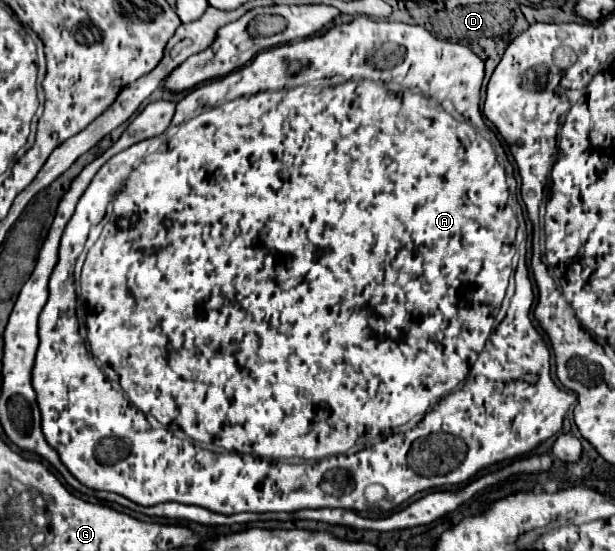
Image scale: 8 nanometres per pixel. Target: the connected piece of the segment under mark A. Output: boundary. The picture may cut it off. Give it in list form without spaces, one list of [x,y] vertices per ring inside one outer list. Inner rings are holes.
[[[358,16],[358,18],[354,18],[354,20],[352,20],[352,22],[350,22],[350,24],[340,24],[340,26],[334,26],[334,28],[330,28],[330,30],[328,30],[328,32],[326,32],[326,34],[322,34],[322,36],[314,36],[314,38],[306,38],[306,40],[298,40],[298,42],[288,42],[288,44],[282,44],[282,46],[274,46],[274,48],[270,48],[270,50],[262,50],[262,52],[260,52],[260,54],[258,54],[258,56],[256,56],[256,58],[252,58],[252,60],[250,60],[250,62],[248,62],[248,64],[246,64],[246,66],[242,66],[242,68],[240,68],[240,70],[234,70],[234,72],[230,72],[230,74],[228,74],[228,76],[224,76],[224,78],[218,78],[218,80],[212,80],[212,82],[208,82],[208,84],[204,84],[204,85],[200,85],[200,86],[198,86],[198,87],[196,87],[196,88],[195,88],[195,89],[193,89],[193,91],[192,91],[192,92],[191,92],[191,91],[190,91],[190,92],[189,92],[189,93],[188,93],[188,94],[187,94],[187,95],[186,95],[186,96],[185,96],[185,97],[184,97],[184,98],[183,98],[183,99],[182,99],[182,100],[180,100],[180,101],[179,101],[179,102],[178,102],[178,103],[177,103],[177,106],[176,106],[176,110],[175,110],[175,114],[174,114],[174,116],[173,116],[173,119],[172,119],[172,122],[171,122],[171,123],[170,123],[170,126],[169,126],[169,127],[168,127],[168,128],[167,128],[167,129],[166,129],[166,132],[164,132],[164,133],[162,133],[162,136],[155,136],[155,137],[152,137],[152,138],[149,138],[149,139],[148,139],[148,140],[143,140],[143,141],[142,141],[142,142],[138,142],[138,144],[134,144],[134,146],[130,146],[130,148],[128,148],[128,150],[124,150],[124,152],[120,152],[120,154],[116,154],[116,156],[112,156],[112,158],[110,158],[110,160],[108,160],[108,162],[106,162],[106,164],[104,164],[104,166],[102,166],[102,168],[100,168],[100,170],[98,170],[98,174],[96,174],[96,176],[94,176],[94,180],[92,180],[92,182],[90,182],[90,186],[88,186],[88,188],[86,188],[86,192],[84,192],[84,194],[82,194],[82,198],[80,198],[80,202],[78,202],[78,206],[76,206],[76,212],[74,212],[74,216],[72,216],[72,220],[70,220],[70,222],[68,222],[68,226],[66,226],[66,230],[64,230],[64,236],[62,236],[62,242],[60,242],[60,260],[58,260],[58,264],[56,264],[56,268],[54,268],[54,272],[52,272],[52,278],[50,278],[50,298],[48,298],[48,302],[46,302],[46,308],[44,308],[44,310],[42,310],[42,316],[40,316],[40,322],[38,322],[38,336],[40,336],[40,348],[38,348],[38,354],[36,354],[36,364],[34,364],[34,370],[32,370],[32,384],[34,384],[34,390],[36,390],[36,394],[38,394],[38,406],[40,406],[40,412],[42,412],[42,432],[44,432],[44,436],[46,436],[46,440],[50,440],[50,446],[52,446],[52,448],[54,448],[54,450],[56,450],[56,452],[58,452],[58,454],[60,454],[60,456],[62,456],[62,460],[64,460],[64,464],[66,464],[66,468],[70,468],[70,472],[74,472],[74,476],[78,476],[78,480],[80,480],[80,482],[82,482],[82,484],[84,484],[84,486],[88,486],[88,488],[92,488],[92,490],[106,490],[106,492],[116,492],[116,494],[122,494],[122,496],[126,496],[126,498],[130,498],[130,500],[132,500],[132,502],[136,502],[136,504],[140,504],[140,506],[156,506],[156,504],[162,504],[162,502],[180,502],[180,504],[196,504],[196,506],[202,506],[202,508],[208,508],[208,510],[212,510],[212,512],[218,512],[218,514],[238,514],[238,512],[298,512],[298,510],[306,510],[306,508],[326,508],[326,506],[330,506],[330,508],[350,508],[350,510],[356,510],[356,512],[364,512],[364,510],[372,510],[372,508],[374,508],[374,506],[368,506],[368,504],[366,504],[366,500],[364,500],[364,488],[366,488],[366,486],[370,486],[370,484],[380,484],[380,486],[384,486],[384,488],[386,488],[386,496],[384,496],[384,498],[382,498],[382,500],[380,500],[380,502],[378,502],[378,504],[376,504],[376,506],[378,506],[378,508],[380,508],[380,510],[384,510],[384,512],[390,512],[390,510],[394,510],[394,508],[398,508],[398,506],[400,506],[400,504],[402,504],[402,502],[406,502],[406,500],[408,500],[408,498],[410,498],[410,496],[414,496],[414,494],[418,494],[418,492],[424,492],[424,490],[430,490],[430,488],[440,488],[440,486],[446,486],[446,484],[460,484],[460,482],[466,482],[466,480],[468,480],[468,478],[472,478],[472,476],[474,476],[474,474],[476,474],[476,472],[478,472],[478,470],[482,470],[482,468],[486,468],[486,466],[492,466],[492,464],[496,464],[496,462],[502,462],[502,460],[508,460],[508,458],[518,458],[518,456],[522,456],[522,454],[528,454],[528,452],[530,452],[530,450],[532,450],[532,448],[536,448],[536,446],[538,446],[538,444],[540,444],[540,442],[544,442],[544,440],[546,440],[546,438],[550,438],[550,436],[554,436],[554,434],[558,434],[558,432],[560,432],[560,428],[562,428],[562,420],[564,420],[564,414],[566,414],[566,410],[568,410],[568,408],[570,408],[570,406],[572,406],[572,404],[574,404],[574,402],[576,402],[576,396],[574,396],[574,393],[573,393],[573,392],[571,392],[571,391],[567,391],[567,390],[564,390],[564,389],[562,389],[562,388],[560,388],[560,387],[558,387],[558,386],[557,386],[557,385],[556,385],[556,384],[554,384],[554,381],[553,381],[553,380],[552,380],[552,378],[550,378],[550,377],[551,377],[551,374],[550,374],[550,350],[548,350],[548,346],[546,346],[546,342],[544,342],[544,336],[542,336],[542,334],[540,334],[540,332],[538,332],[538,330],[536,330],[536,326],[532,326],[532,318],[530,318],[530,308],[532,308],[532,302],[534,302],[534,292],[532,292],[532,282],[530,282],[530,276],[528,276],[528,268],[526,268],[526,264],[524,264],[524,258],[520,258],[520,262],[518,262],[518,266],[516,266],[516,272],[514,272],[514,278],[516,278],[516,292],[514,292],[514,296],[512,296],[512,300],[510,300],[510,308],[508,308],[508,314],[506,314],[506,318],[504,318],[504,320],[502,320],[502,322],[500,322],[500,324],[498,324],[498,328],[496,328],[496,332],[494,332],[494,334],[492,334],[492,330],[494,330],[494,324],[496,324],[496,316],[498,316],[498,310],[500,310],[500,306],[502,306],[502,300],[504,300],[504,296],[506,296],[506,288],[508,288],[508,280],[510,280],[510,274],[512,274],[512,258],[514,258],[514,254],[516,254],[516,248],[514,248],[514,240],[516,240],[516,243],[521,243],[521,242],[523,242],[523,241],[525,241],[525,240],[526,240],[526,228],[525,228],[525,226],[526,226],[526,221],[525,221],[525,216],[524,216],[524,214],[523,214],[523,212],[518,212],[518,210],[517,210],[517,209],[521,209],[521,210],[522,210],[522,208],[521,208],[521,206],[520,206],[520,204],[519,204],[519,203],[518,203],[518,201],[517,201],[517,198],[516,198],[516,188],[517,188],[517,182],[516,182],[516,179],[515,179],[515,177],[514,177],[514,174],[513,174],[513,172],[514,172],[514,170],[513,170],[513,167],[512,167],[512,165],[511,165],[511,163],[510,163],[510,162],[509,162],[509,160],[508,160],[508,157],[507,157],[507,153],[506,153],[506,151],[505,151],[505,150],[504,150],[504,148],[503,148],[503,145],[502,145],[502,143],[501,143],[501,141],[500,141],[500,140],[499,140],[499,139],[498,139],[498,137],[497,137],[497,135],[496,135],[496,133],[495,133],[495,132],[494,132],[494,131],[492,131],[492,130],[490,130],[490,128],[488,128],[488,126],[486,126],[486,122],[484,122],[484,118],[482,118],[482,114],[480,114],[480,107],[479,107],[479,102],[480,102],[480,86],[482,86],[482,78],[484,78],[484,62],[482,62],[482,60],[480,60],[480,58],[478,58],[478,56],[476,56],[476,54],[474,54],[474,52],[472,52],[472,50],[470,50],[470,48],[466,48],[466,46],[462,46],[462,44],[452,44],[452,42],[448,42],[448,40],[440,40],[440,38],[436,38],[436,36],[434,36],[434,34],[430,34],[430,32],[428,32],[428,30],[426,30],[426,28],[422,28],[422,26],[410,26],[410,24],[402,24],[402,22],[386,22],[386,20],[380,20],[380,22],[378,22],[378,20],[372,20],[372,18],[366,18],[366,16]],[[106,212],[114,212],[114,214],[112,214],[112,218],[110,218],[110,220],[108,220],[108,222],[106,222],[106,224],[104,224],[104,228],[102,228],[102,234],[100,234],[100,238],[98,238],[98,240],[96,240],[96,244],[94,244],[94,246],[92,246],[92,248],[90,248],[90,250],[88,250],[88,256],[86,256],[86,262],[84,262],[84,268],[82,268],[82,282],[80,282],[80,286],[82,286],[82,292],[80,292],[80,296],[82,296],[82,298],[84,298],[84,304],[86,304],[86,330],[88,330],[88,336],[86,336],[86,338],[88,338],[88,344],[90,344],[90,350],[106,350],[106,352],[94,352],[94,356],[92,356],[92,352],[90,352],[90,350],[88,350],[88,348],[86,348],[86,342],[84,342],[84,338],[82,338],[82,336],[80,336],[80,334],[78,334],[78,319],[77,319],[77,315],[76,315],[76,306],[77,306],[77,300],[78,300],[78,298],[77,298],[77,294],[76,294],[76,290],[74,290],[74,278],[72,278],[72,272],[74,272],[74,264],[76,264],[76,260],[78,260],[78,256],[80,256],[80,252],[82,252],[82,250],[84,250],[84,242],[86,242],[86,238],[88,238],[88,234],[90,234],[90,228],[92,228],[92,224],[96,224],[96,222],[100,222],[100,220],[102,220],[102,218],[104,218],[104,216],[106,216]],[[464,378],[466,378],[466,380],[465,380],[465,383],[464,383],[464,384],[465,384],[465,385],[464,385],[464,386],[463,386],[463,387],[462,387],[462,390],[458,390],[458,392],[456,392],[456,394],[450,394],[450,392],[452,392],[452,390],[454,390],[454,388],[456,388],[456,386],[458,386],[458,384],[460,384],[460,382],[462,382],[462,380],[464,380]],[[146,414],[154,414],[154,418],[156,418],[156,420],[158,420],[158,422],[160,422],[160,424],[164,424],[164,426],[166,426],[166,428],[164,428],[164,430],[158,430],[158,429],[154,429],[154,428],[152,428],[152,426],[150,426],[150,422],[148,422],[148,420],[146,420]],[[458,438],[460,438],[460,440],[462,440],[462,442],[464,442],[464,444],[466,444],[466,446],[458,446]],[[336,480],[348,480],[348,482],[346,482],[346,486],[350,486],[350,480],[352,480],[352,484],[354,484],[354,488],[352,488],[352,492],[348,492],[348,490],[346,490],[346,488],[344,488],[344,490],[342,490],[342,488],[340,488],[340,486],[338,486],[338,484],[336,484]]]

